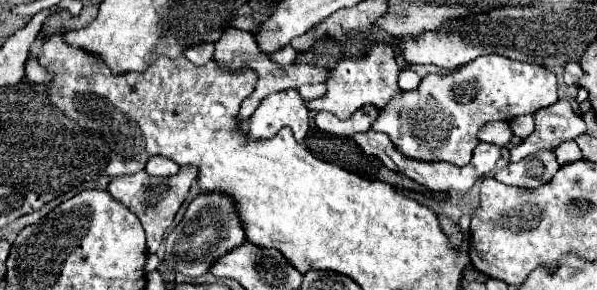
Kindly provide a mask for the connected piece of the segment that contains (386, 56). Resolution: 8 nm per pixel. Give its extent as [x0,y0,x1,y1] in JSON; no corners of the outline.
[305,43,399,119]

